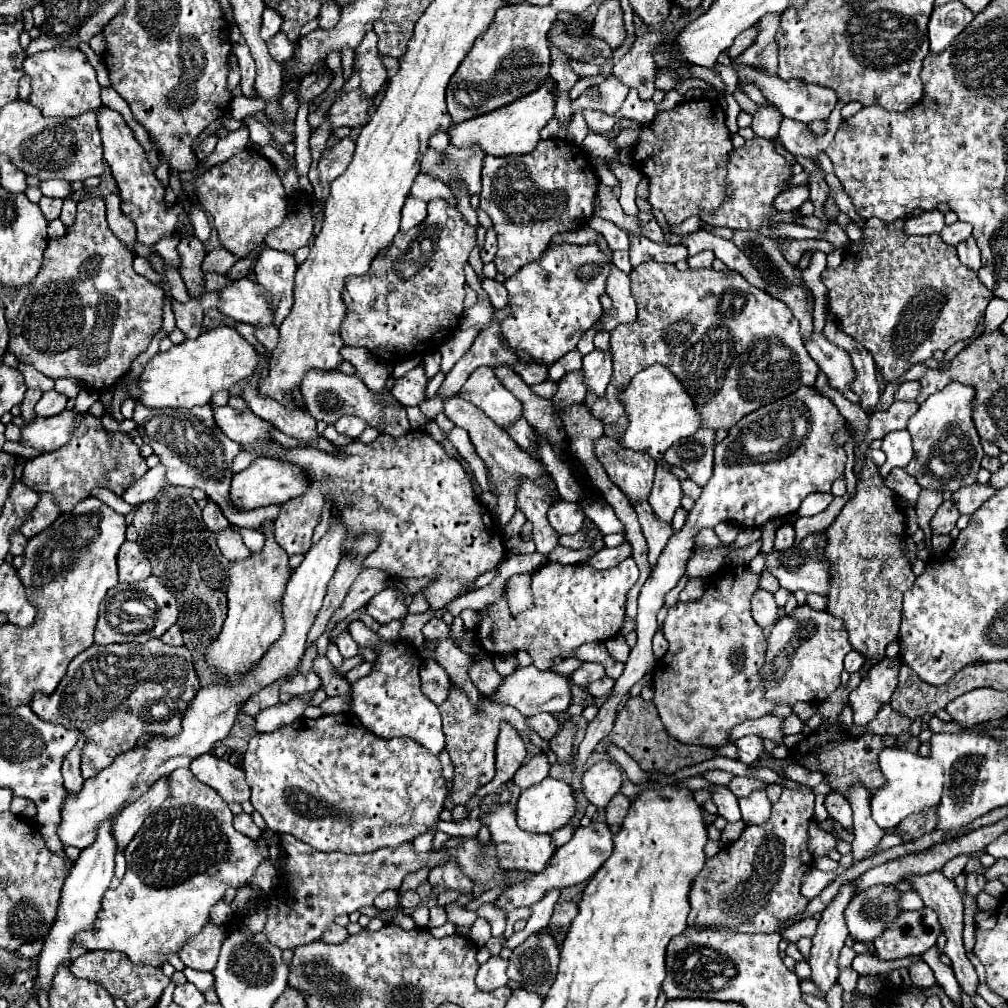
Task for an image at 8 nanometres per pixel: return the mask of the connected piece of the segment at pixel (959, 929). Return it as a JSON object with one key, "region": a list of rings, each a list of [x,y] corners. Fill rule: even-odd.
{"region":[[[933,871],[933,873],[927,873],[927,875],[911,875],[907,877],[907,883],[919,893],[919,897],[923,899],[925,907],[933,909],[937,915],[939,915],[939,923],[943,925],[943,933],[947,937],[947,945],[945,945],[945,955],[951,957],[951,967],[955,971],[955,977],[963,989],[965,995],[973,997],[977,995],[977,983],[979,983],[979,977],[971,965],[971,961],[967,959],[967,953],[965,953],[965,947],[963,947],[963,891],[957,889],[955,881],[953,879],[947,879],[941,871]]]}

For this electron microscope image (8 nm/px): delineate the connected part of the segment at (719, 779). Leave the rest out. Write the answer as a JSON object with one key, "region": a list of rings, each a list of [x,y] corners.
{"region":[[[713,769],[713,771],[703,773],[703,777],[705,777],[705,779],[709,779],[711,783],[715,783],[715,785],[723,785],[723,787],[727,787],[727,785],[731,783],[731,779],[733,779],[733,773],[725,773],[725,771]]]}

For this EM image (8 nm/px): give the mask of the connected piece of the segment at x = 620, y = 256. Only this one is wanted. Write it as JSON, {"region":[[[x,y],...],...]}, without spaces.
{"region":[[[613,251],[613,265],[623,271],[623,273],[631,273],[631,263],[629,263],[629,253],[627,251]]]}

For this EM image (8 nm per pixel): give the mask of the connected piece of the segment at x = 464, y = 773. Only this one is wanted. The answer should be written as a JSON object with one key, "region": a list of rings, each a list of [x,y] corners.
{"region":[[[457,689],[449,693],[443,705],[439,705],[439,711],[443,717],[443,733],[447,737],[445,749],[449,751],[451,761],[455,765],[455,779],[453,779],[453,789],[451,789],[451,799],[455,805],[465,805],[475,795],[475,789],[491,781],[491,777],[495,775],[495,749],[493,747],[495,747],[495,737],[497,737],[501,721],[509,721],[517,731],[527,731],[531,741],[537,747],[541,749],[549,747],[549,741],[535,737],[535,733],[527,729],[525,717],[515,707],[509,707],[509,705],[491,705],[491,701],[481,701],[481,707],[475,709],[471,707],[467,695],[459,693]]]}

